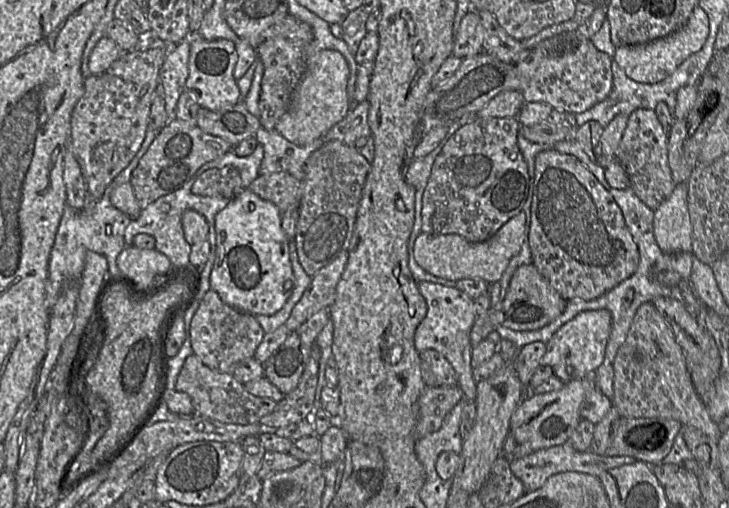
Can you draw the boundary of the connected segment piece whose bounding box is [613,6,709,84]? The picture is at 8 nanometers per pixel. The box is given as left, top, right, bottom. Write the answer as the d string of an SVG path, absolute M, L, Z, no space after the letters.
M695 7L688 21L675 32L649 42L619 46L616 48L613 61L623 69L632 80L640 83L658 83L669 77L676 68L692 54L698 52L709 35L709 19L700 7Z

